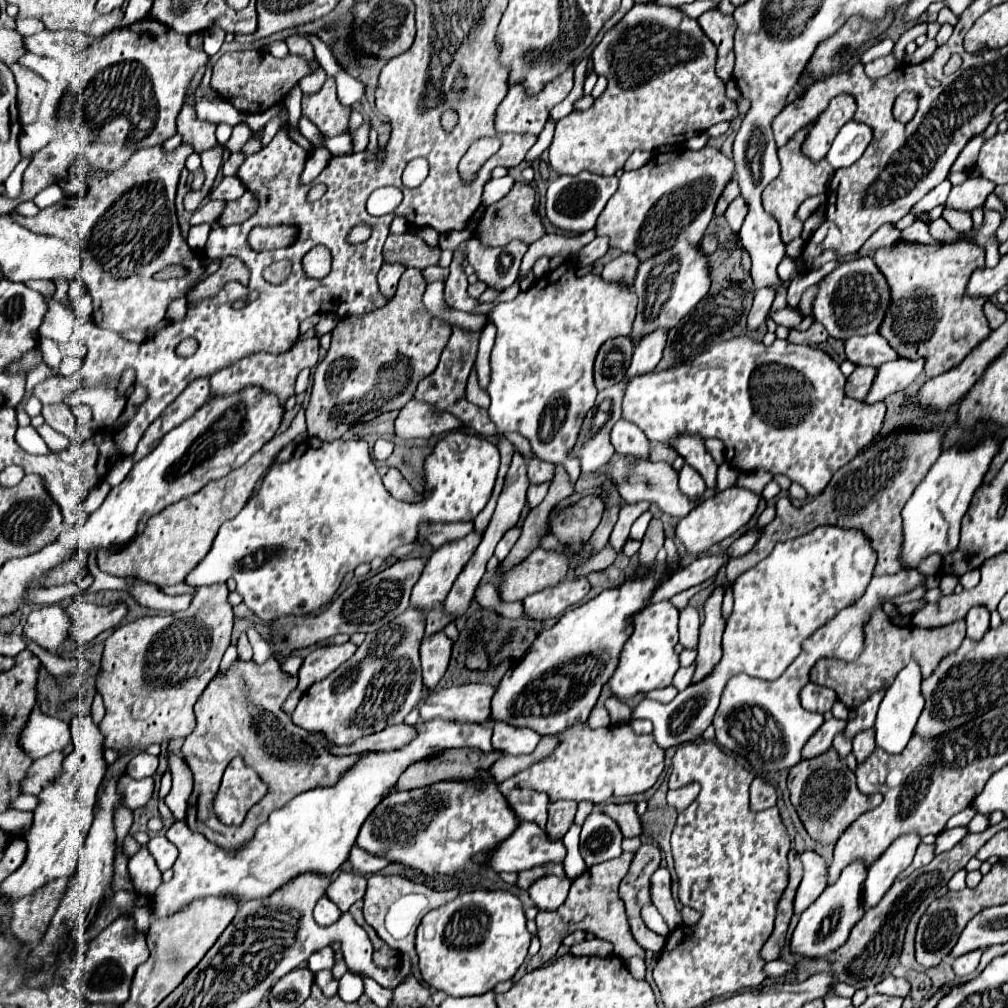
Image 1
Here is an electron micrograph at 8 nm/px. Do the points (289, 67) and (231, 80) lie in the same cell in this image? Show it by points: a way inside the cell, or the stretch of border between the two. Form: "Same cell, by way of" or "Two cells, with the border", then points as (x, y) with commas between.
Same cell, by way of (279, 78)

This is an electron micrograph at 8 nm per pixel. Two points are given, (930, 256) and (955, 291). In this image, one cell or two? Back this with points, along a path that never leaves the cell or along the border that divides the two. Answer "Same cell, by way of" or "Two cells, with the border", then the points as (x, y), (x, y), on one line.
Same cell, by way of (950, 285)

